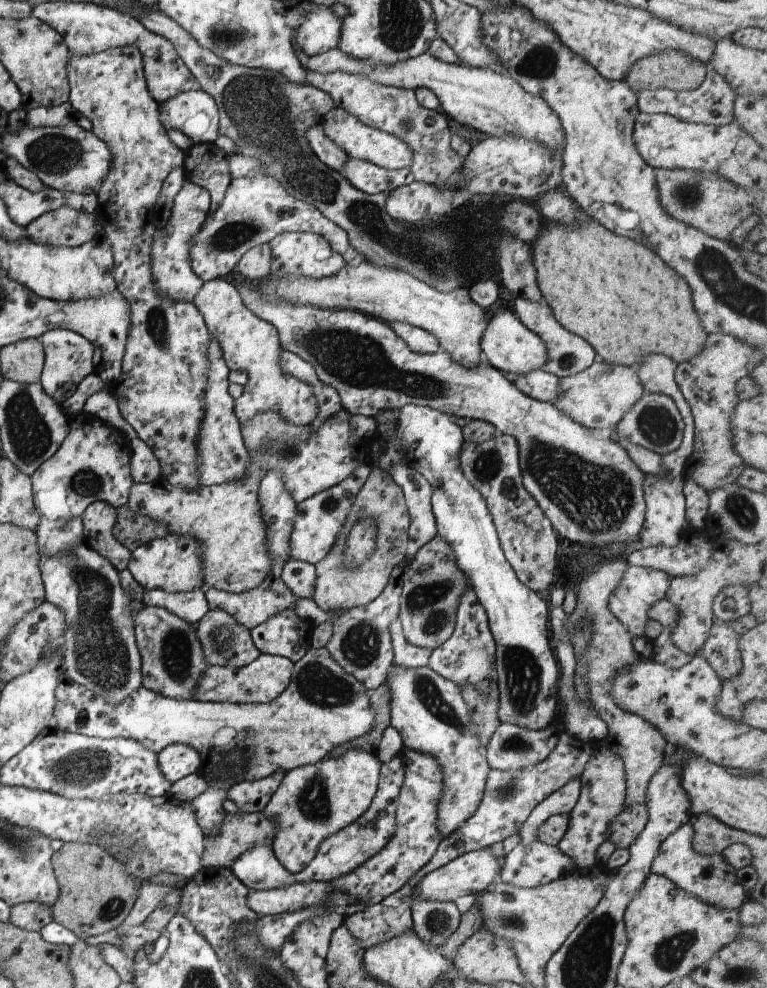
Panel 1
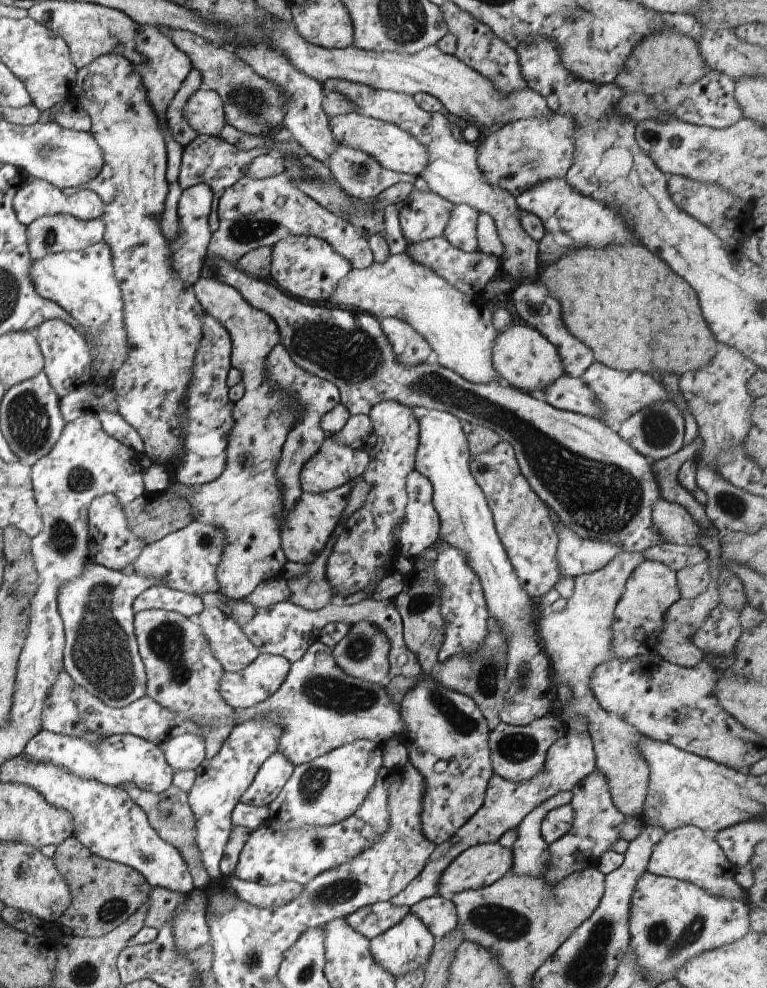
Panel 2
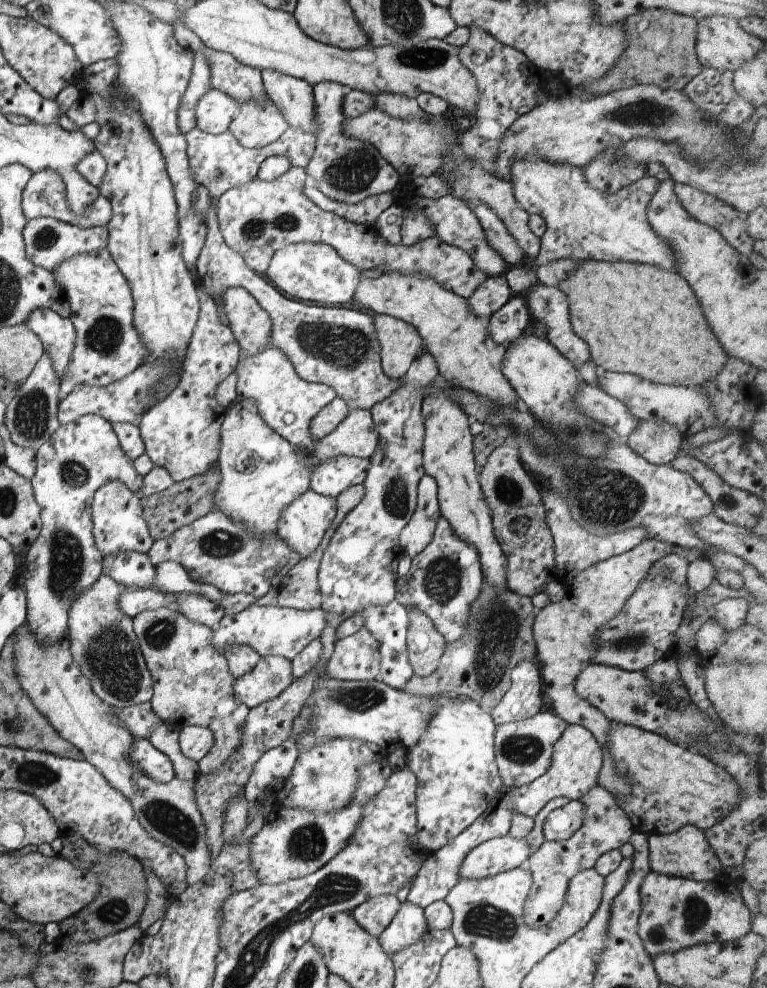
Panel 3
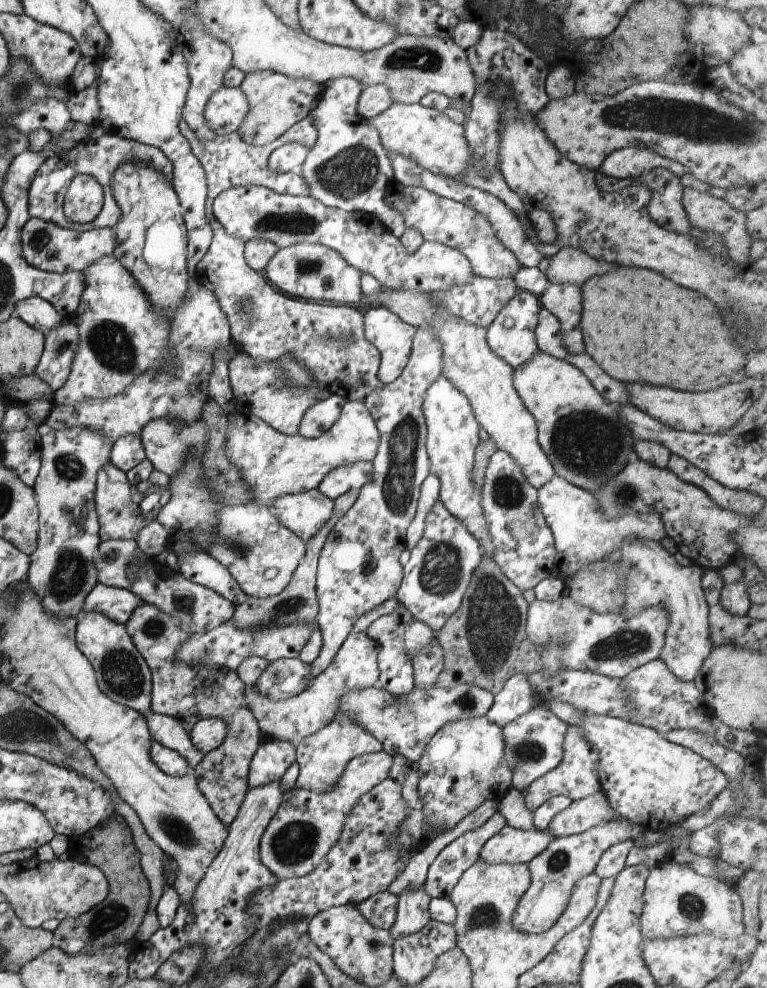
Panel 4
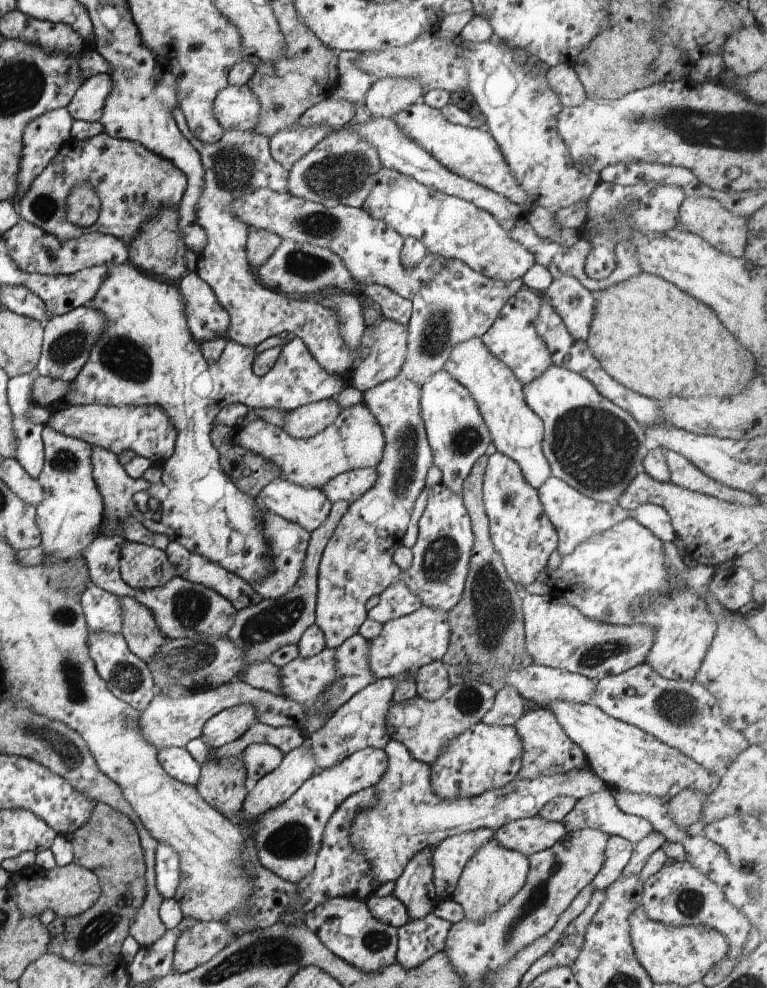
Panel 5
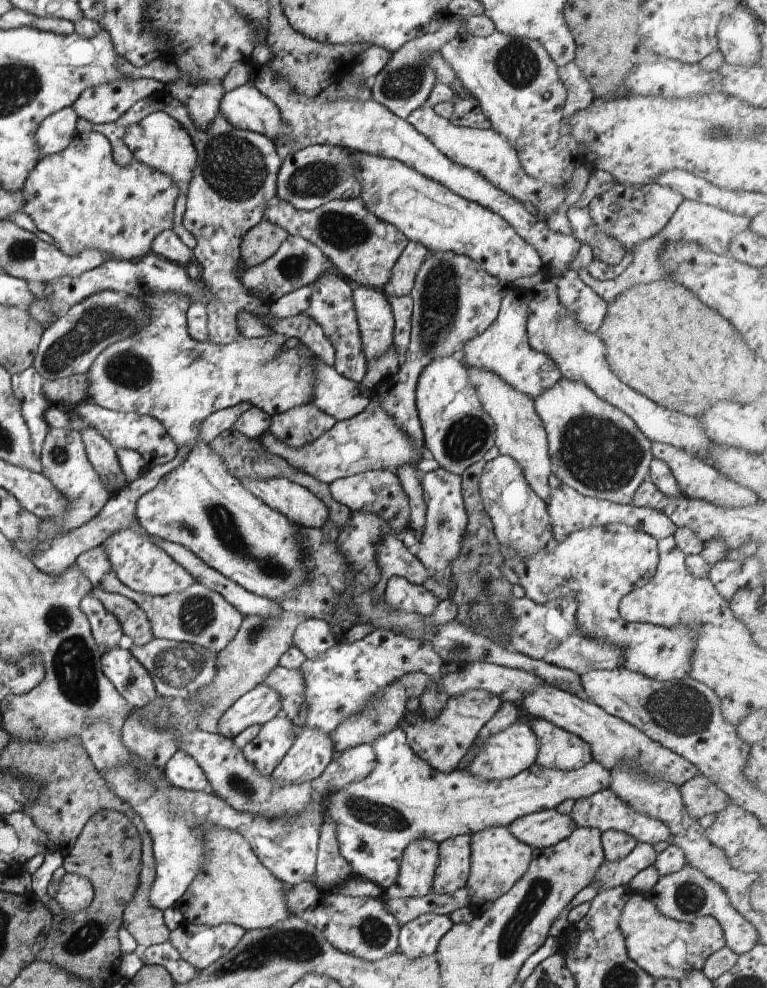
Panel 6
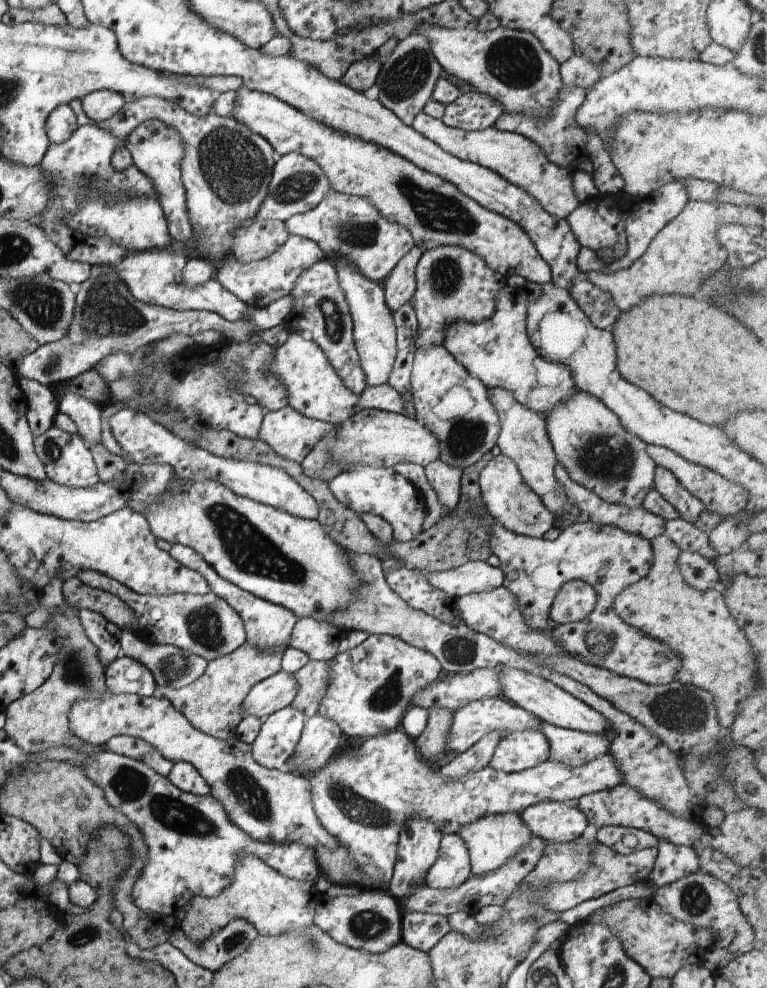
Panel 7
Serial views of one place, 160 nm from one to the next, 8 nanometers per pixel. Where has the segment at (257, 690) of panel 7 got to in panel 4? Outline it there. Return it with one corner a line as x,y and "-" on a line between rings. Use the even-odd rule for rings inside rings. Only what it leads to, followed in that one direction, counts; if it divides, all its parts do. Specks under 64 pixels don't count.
209,717
197,719
188,732
193,747
201,754
216,749
225,736
226,726
222,720

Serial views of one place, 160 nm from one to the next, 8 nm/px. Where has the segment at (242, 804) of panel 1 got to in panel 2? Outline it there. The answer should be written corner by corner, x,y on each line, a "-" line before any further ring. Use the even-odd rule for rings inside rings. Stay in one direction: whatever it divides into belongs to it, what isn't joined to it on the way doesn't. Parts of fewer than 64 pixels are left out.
275,751
266,758
238,802
251,806
267,806
279,794
294,766

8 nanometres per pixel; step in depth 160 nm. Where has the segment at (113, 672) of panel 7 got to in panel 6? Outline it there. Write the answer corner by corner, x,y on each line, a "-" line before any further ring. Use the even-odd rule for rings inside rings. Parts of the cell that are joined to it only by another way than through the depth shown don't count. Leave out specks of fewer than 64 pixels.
117,645
105,652
101,650
99,665
103,676
132,708
144,707
157,695
149,673
127,649

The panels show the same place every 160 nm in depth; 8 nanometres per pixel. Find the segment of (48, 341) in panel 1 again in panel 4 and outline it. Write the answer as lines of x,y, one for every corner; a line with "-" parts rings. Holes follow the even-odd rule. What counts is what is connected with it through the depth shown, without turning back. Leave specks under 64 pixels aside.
29,297
15,303
14,315
44,335
64,321
46,300
39,297

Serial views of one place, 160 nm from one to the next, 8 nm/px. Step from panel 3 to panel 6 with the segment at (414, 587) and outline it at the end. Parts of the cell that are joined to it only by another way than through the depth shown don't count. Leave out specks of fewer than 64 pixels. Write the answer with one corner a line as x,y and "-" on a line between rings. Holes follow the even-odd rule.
441,467
425,473
422,479
427,508
425,526
421,538
419,538
417,552
414,555
423,564
423,568
427,570
427,580
423,582
423,588
429,590
438,601
449,598
455,588
455,584
451,579
449,564
459,554
461,540
467,525
460,480
460,476
445,472

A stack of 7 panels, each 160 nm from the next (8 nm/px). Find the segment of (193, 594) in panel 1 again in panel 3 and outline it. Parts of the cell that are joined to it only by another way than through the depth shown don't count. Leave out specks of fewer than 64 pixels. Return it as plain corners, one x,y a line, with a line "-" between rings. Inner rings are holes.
135,589
131,592
122,592
118,598
118,605
128,617
132,617
144,610
172,608
174,598
175,594
166,594
153,589

